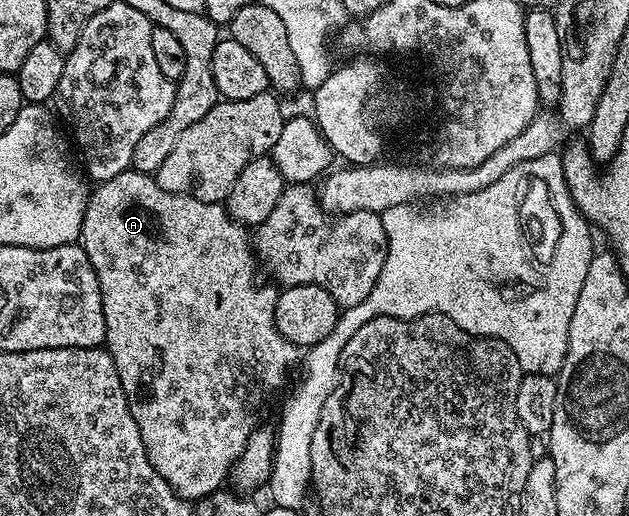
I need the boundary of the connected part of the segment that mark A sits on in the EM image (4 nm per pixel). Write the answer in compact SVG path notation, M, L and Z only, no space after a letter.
M132 168L123 171L119 176L111 176L111 180L100 183L90 193L79 244L87 252L87 260L91 260L91 268L95 268L95 276L99 280L105 321L103 346L108 350L111 360L115 360L115 368L119 372L123 392L129 401L129 411L139 428L143 448L155 472L159 472L159 476L167 480L167 484L179 497L186 500L206 498L208 494L213 494L226 485L233 465L239 460L243 448L247 448L247 440L251 440L251 436L259 428L260 422L257 421L261 418L265 401L284 384L285 373L296 362L298 365L298 347L293 346L291 340L287 340L275 324L278 287L273 284L257 286L259 259L251 241L250 231L234 220L222 203L204 202L186 194L163 192L154 175L144 174Z

